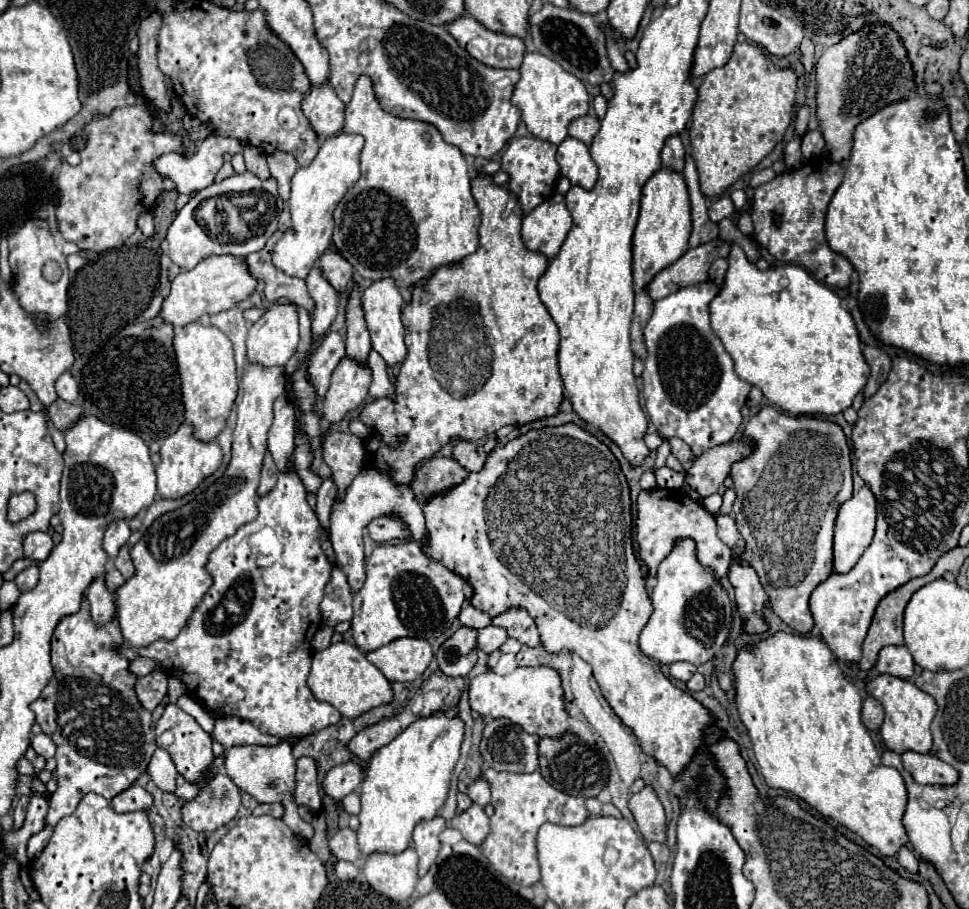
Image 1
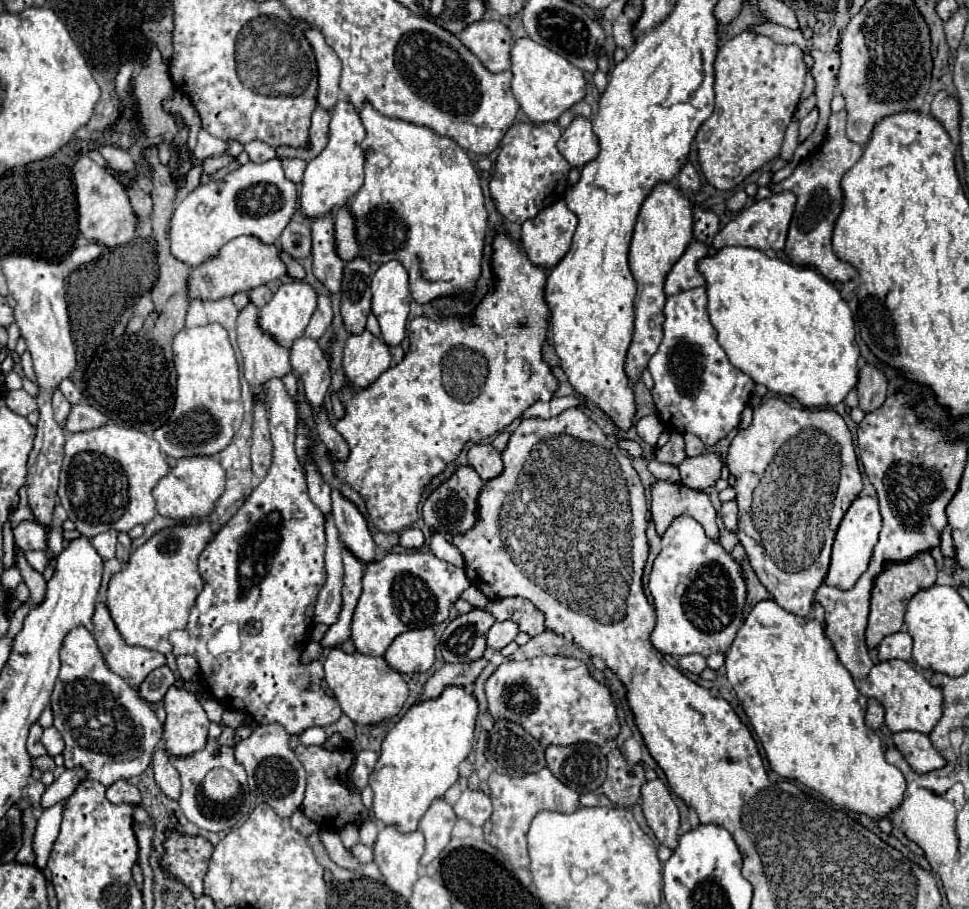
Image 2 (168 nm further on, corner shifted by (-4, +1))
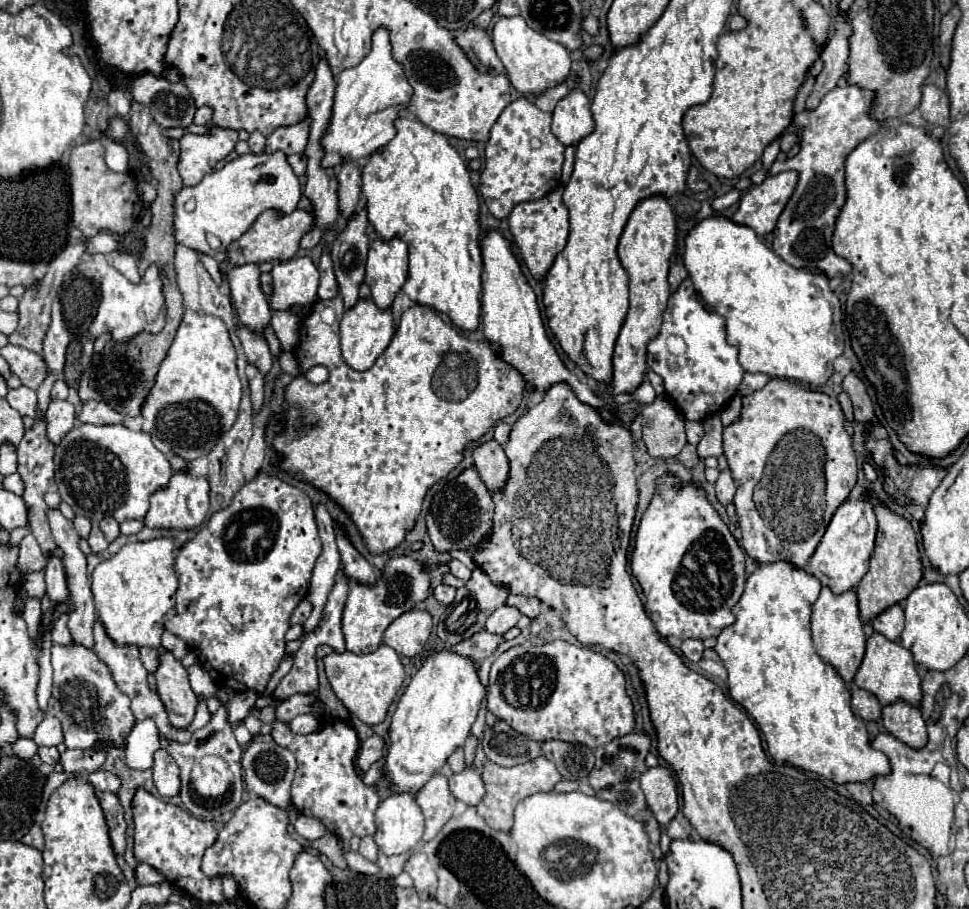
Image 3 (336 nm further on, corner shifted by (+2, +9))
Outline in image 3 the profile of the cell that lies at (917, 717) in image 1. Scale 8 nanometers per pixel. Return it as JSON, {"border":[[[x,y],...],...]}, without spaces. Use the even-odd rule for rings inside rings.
{"border":[[[874,632],[866,640],[866,654],[854,676],[854,684],[872,692],[882,706],[892,704],[896,700],[906,700],[912,706],[920,706],[920,700],[922,700],[920,676],[916,672],[916,664],[910,650],[906,650],[898,640],[888,640],[878,632]]]}

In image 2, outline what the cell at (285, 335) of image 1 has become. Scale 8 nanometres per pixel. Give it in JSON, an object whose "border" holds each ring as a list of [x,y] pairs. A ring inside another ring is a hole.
{"border":[[[290,282],[280,286],[274,298],[258,312],[258,326],[272,334],[284,348],[292,348],[296,338],[304,336],[310,316],[316,310],[316,292],[306,282]]]}

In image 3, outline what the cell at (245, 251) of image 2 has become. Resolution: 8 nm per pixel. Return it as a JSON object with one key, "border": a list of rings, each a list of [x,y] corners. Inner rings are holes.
{"border":[[[266,210],[258,216],[252,228],[240,236],[238,248],[230,250],[230,264],[248,264],[248,262],[260,264],[266,260],[274,262],[290,260],[300,250],[302,236],[312,228],[314,228],[314,214],[308,210],[294,210],[290,214],[278,214],[278,210]]]}

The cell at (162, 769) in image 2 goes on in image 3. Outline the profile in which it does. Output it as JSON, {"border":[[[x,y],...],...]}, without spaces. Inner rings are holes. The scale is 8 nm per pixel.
{"border":[[[158,750],[154,756],[154,784],[160,792],[160,796],[176,796],[180,790],[180,770],[174,758],[166,754],[166,750]]]}

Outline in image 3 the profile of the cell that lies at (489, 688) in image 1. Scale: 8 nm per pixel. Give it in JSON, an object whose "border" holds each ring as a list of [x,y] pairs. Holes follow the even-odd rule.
{"border":[[[554,640],[540,646],[522,644],[502,652],[492,664],[486,700],[488,710],[498,720],[504,720],[510,728],[536,742],[564,740],[598,748],[606,742],[612,742],[614,738],[634,732],[636,726],[634,704],[626,692],[624,672],[600,652],[586,646],[574,646],[566,640]]]}

